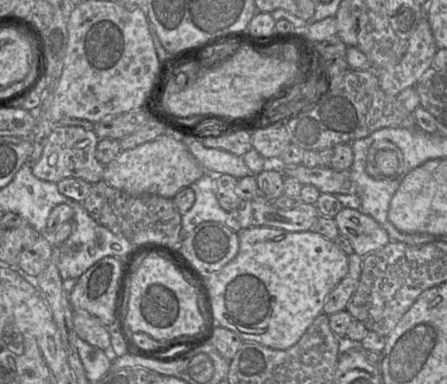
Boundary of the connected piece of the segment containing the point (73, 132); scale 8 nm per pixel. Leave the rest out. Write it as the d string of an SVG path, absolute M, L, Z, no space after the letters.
M80 126L56 127L48 137L38 162L31 167L32 174L40 180L58 183L62 179L82 179L90 184L103 180L104 165L95 157L99 138L94 131Z

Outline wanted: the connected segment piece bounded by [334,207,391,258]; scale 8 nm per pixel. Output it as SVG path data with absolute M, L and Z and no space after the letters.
M344 207L334 220L340 234L349 239L354 252L362 258L391 242L387 231L360 210Z

